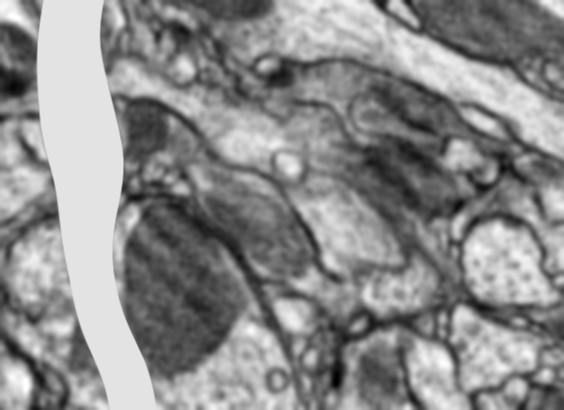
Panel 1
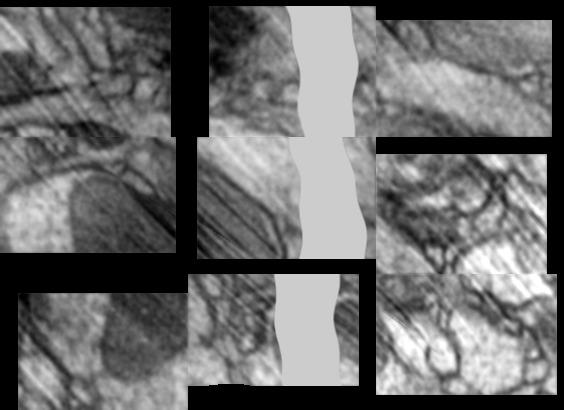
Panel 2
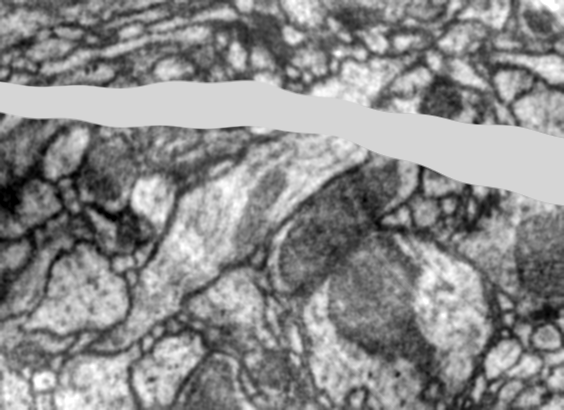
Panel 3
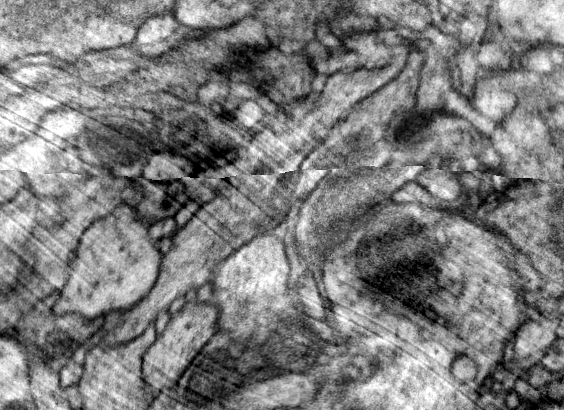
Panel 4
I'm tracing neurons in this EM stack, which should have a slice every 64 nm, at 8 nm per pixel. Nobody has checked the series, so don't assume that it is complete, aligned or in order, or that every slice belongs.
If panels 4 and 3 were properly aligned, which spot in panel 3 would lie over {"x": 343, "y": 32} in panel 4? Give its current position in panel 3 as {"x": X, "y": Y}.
{"x": 348, "y": 19}

